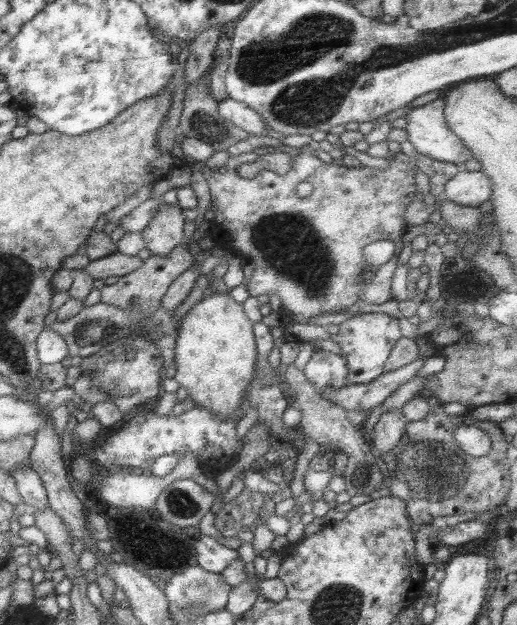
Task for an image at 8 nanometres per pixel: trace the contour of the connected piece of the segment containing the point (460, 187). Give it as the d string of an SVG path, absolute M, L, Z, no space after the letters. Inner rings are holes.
M464 168L445 185L446 199L468 207L478 207L491 199L494 184L481 171Z

